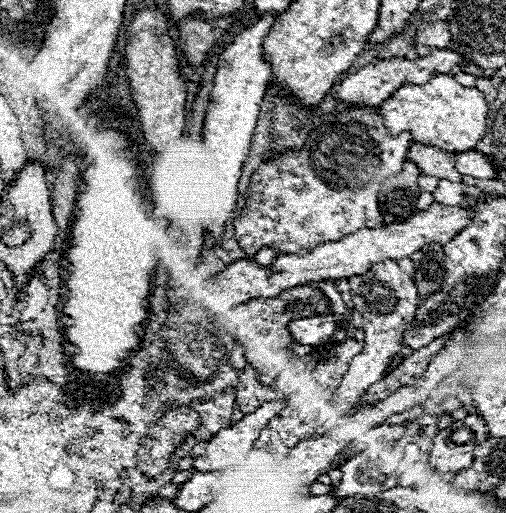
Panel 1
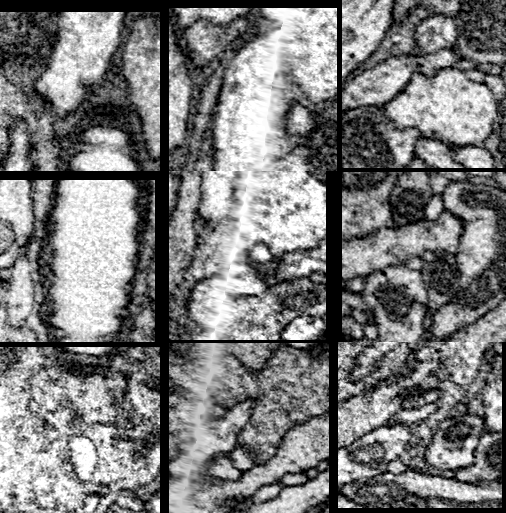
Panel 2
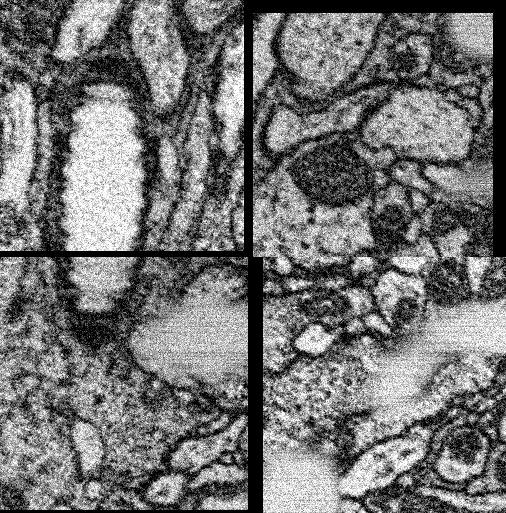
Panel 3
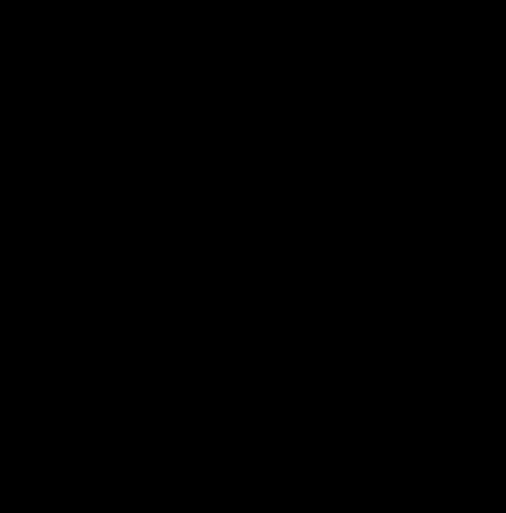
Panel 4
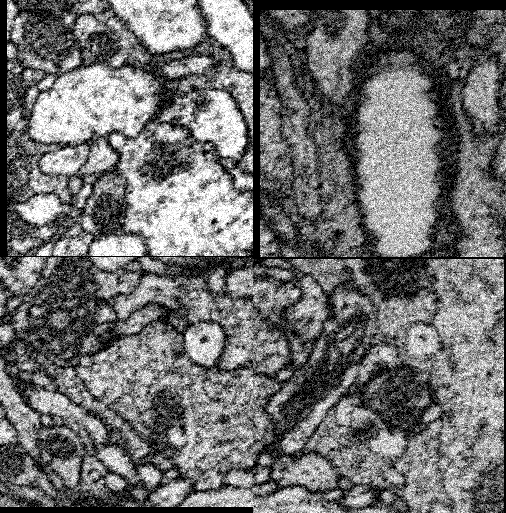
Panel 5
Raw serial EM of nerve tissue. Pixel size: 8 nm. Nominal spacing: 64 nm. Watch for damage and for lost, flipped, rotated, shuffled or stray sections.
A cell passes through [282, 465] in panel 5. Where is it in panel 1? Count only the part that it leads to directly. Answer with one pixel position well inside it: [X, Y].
[229, 448]

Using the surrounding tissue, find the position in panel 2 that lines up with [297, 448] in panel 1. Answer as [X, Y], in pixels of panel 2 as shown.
[284, 438]

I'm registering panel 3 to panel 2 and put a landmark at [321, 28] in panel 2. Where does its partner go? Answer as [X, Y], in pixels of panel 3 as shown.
[307, 39]

